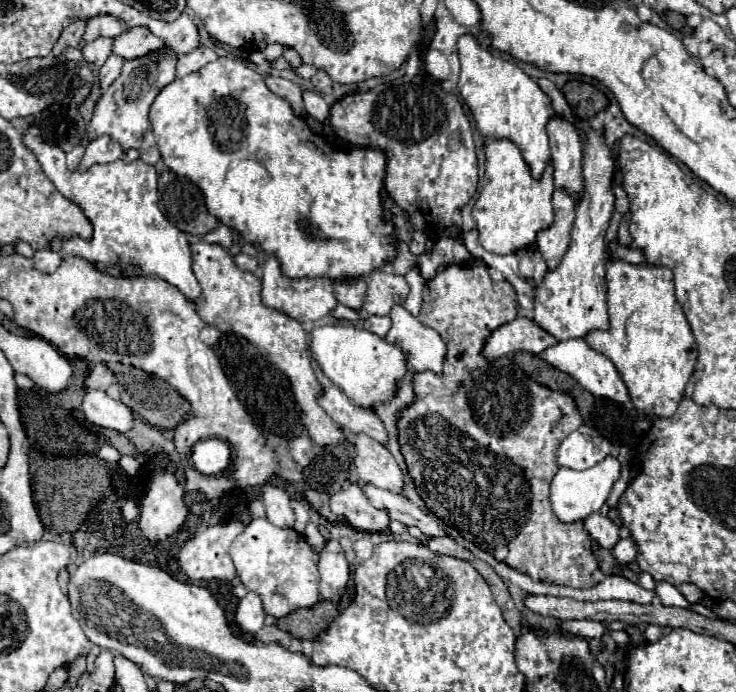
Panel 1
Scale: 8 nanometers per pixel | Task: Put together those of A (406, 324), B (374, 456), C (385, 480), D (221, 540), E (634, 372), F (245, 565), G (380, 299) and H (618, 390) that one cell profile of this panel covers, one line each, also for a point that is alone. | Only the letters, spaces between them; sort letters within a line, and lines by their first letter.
A
B C
D
E
F
G
H

